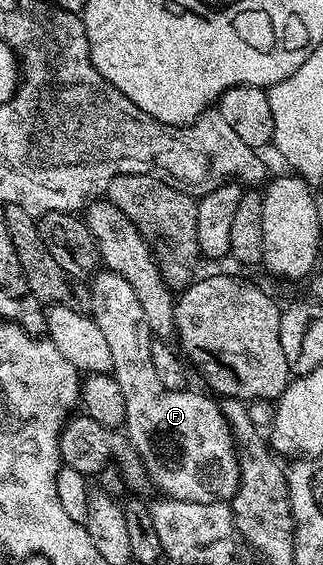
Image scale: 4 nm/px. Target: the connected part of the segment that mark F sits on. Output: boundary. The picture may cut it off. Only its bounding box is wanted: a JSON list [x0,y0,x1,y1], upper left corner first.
[89,268,241,502]

